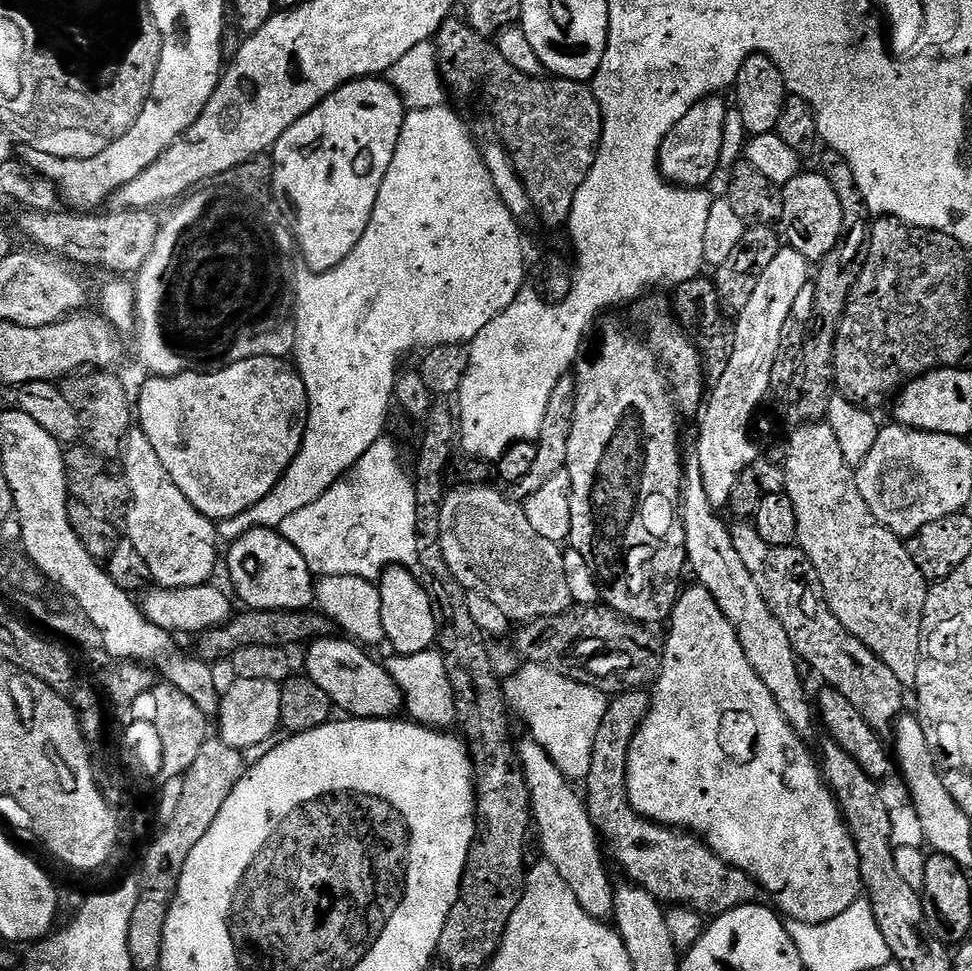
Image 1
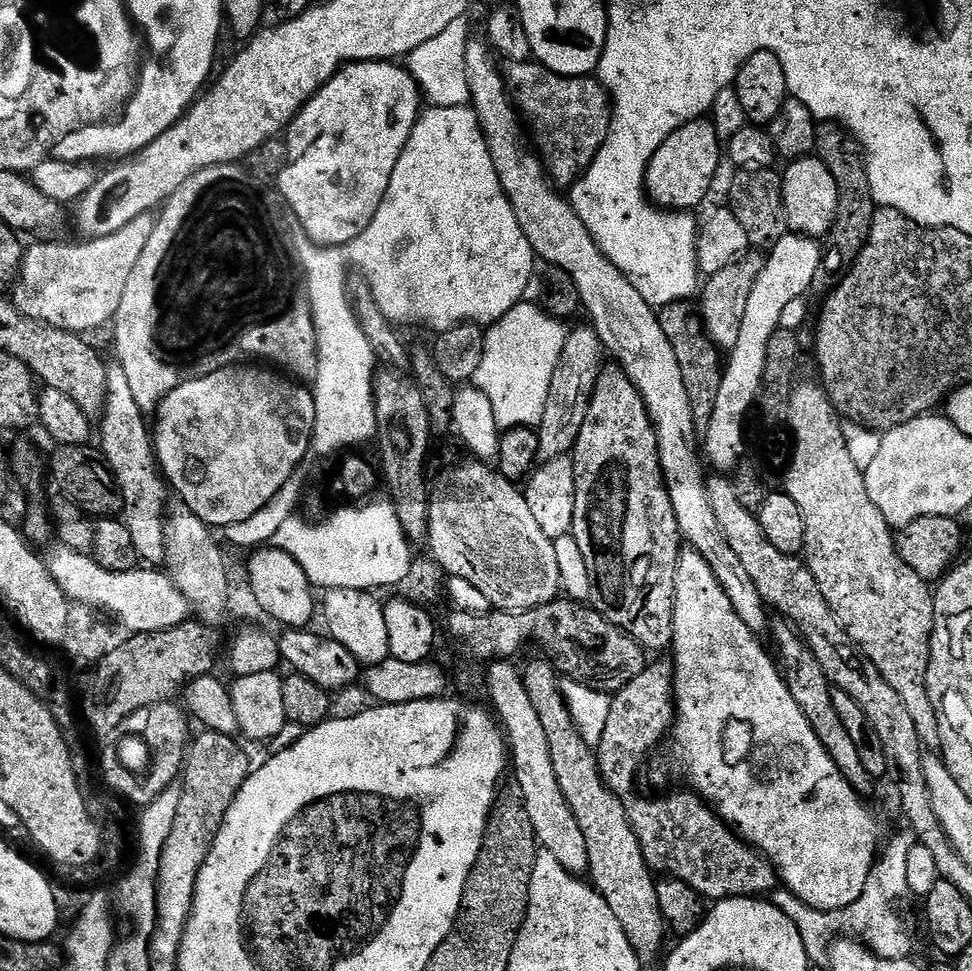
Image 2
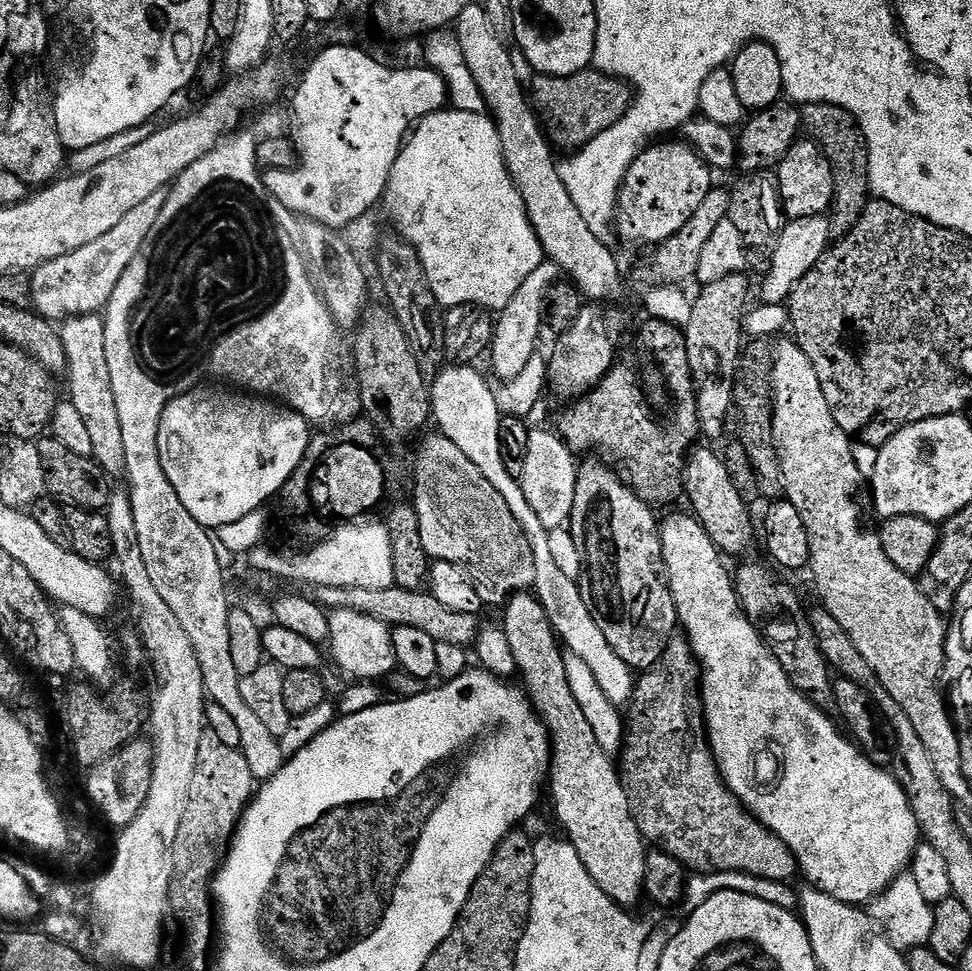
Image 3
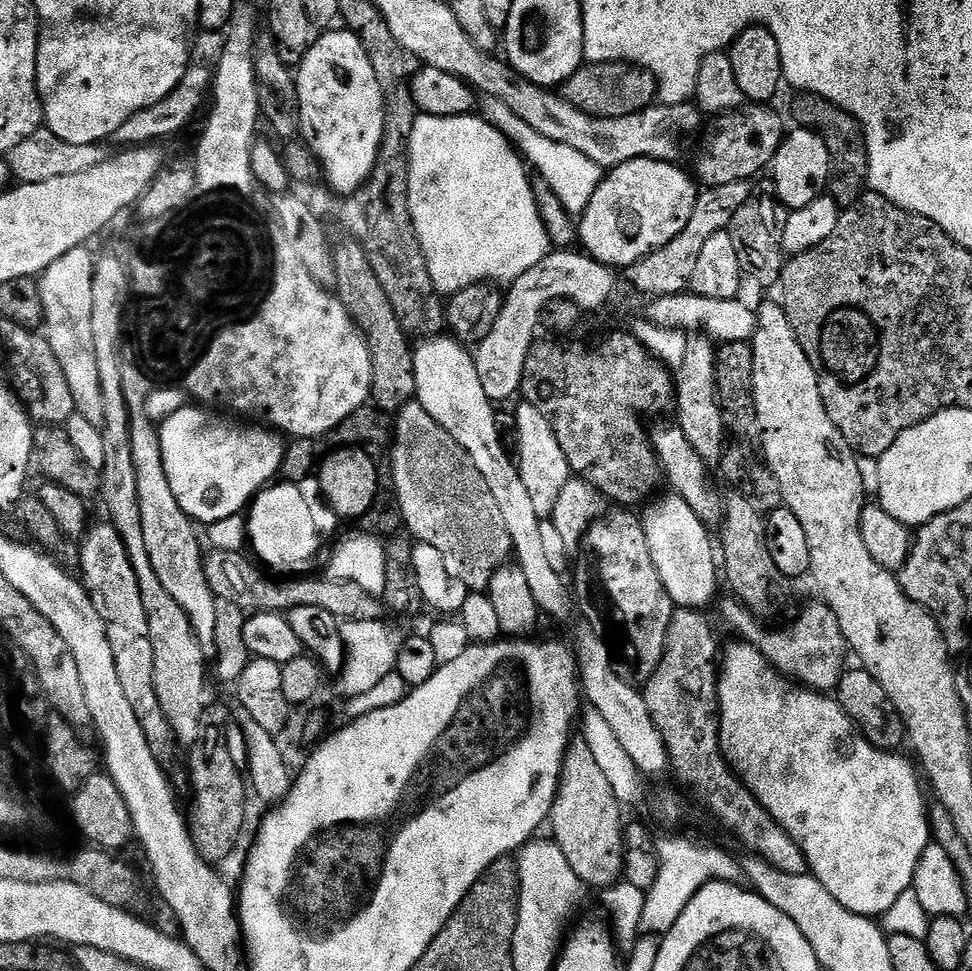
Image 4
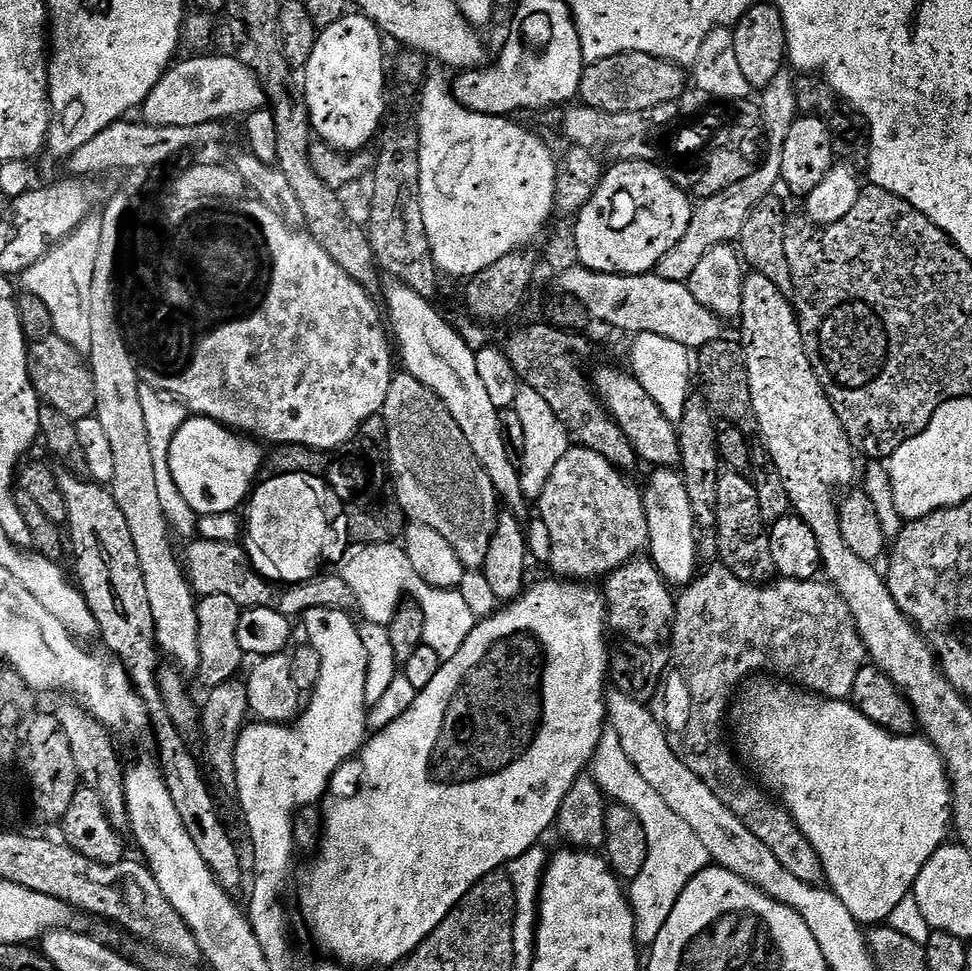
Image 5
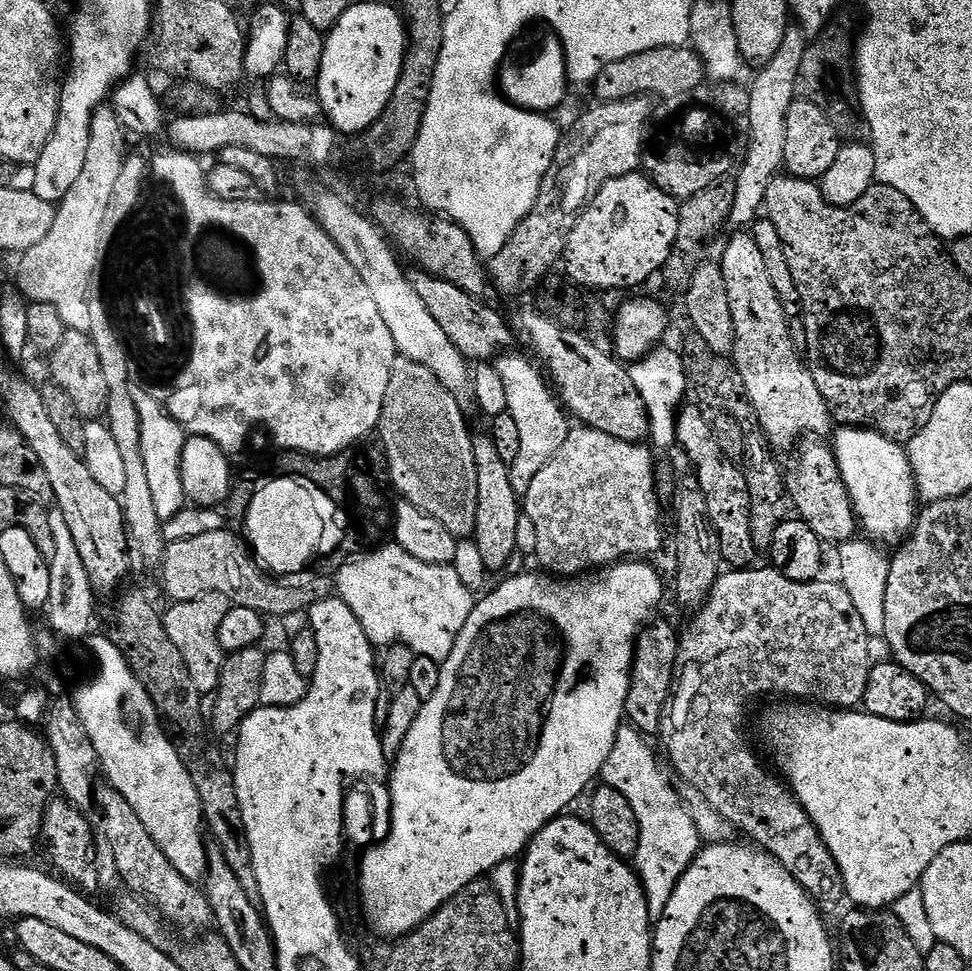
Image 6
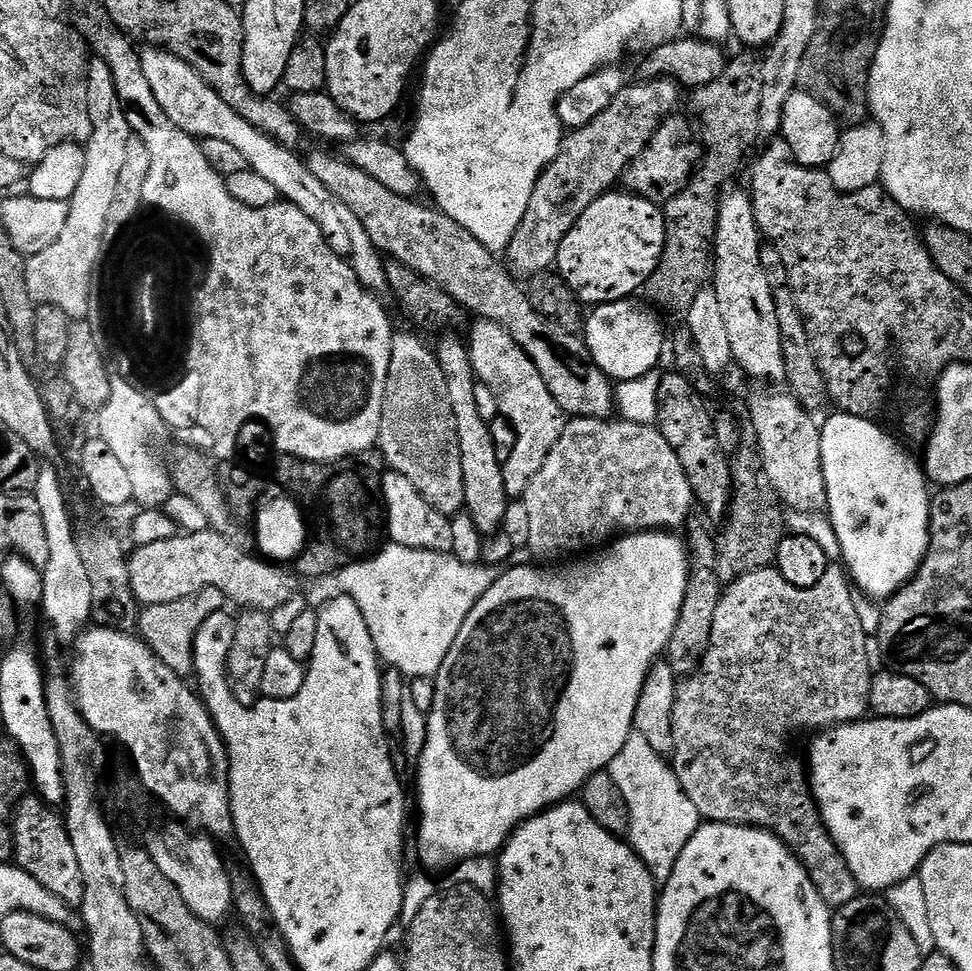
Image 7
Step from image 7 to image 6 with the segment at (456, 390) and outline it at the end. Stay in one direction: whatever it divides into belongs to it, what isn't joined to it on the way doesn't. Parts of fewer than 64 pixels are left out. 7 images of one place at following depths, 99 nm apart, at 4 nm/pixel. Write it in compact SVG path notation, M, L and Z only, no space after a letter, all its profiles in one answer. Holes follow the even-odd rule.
M473 435L472 449L474 466L478 472L478 516L474 539L482 554L482 562L488 567L489 573L496 574L511 562L512 556L517 555L516 539L522 504L512 485L510 465L502 462L502 457L498 455L498 449L494 446L491 435Z

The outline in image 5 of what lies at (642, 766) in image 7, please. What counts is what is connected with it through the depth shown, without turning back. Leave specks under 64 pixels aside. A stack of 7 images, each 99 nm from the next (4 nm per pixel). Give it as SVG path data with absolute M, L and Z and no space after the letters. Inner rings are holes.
M605 727L604 733L598 738L596 752L592 755L590 775L609 801L630 806L630 810L634 810L634 814L638 814L638 818L642 818L642 826L646 829L646 846L648 847L646 866L642 866L642 874L638 874L638 878L634 878L630 882L626 895L634 914L634 934L637 945L651 946L658 938L662 926L666 926L666 918L670 918L670 910L674 910L682 890L686 890L686 886L690 886L690 882L701 870L709 867L708 851L706 846L702 846L698 834L694 834L694 830L690 830L690 826L686 826L686 822L682 822L682 818L678 818L678 814L674 814L674 810L670 810L670 806L666 806L662 794L658 794L658 790L653 790L646 783L646 778L642 778L642 774L638 774L634 762L630 762L630 758L626 758L626 750L622 750L622 742L618 742L618 734L612 728Z

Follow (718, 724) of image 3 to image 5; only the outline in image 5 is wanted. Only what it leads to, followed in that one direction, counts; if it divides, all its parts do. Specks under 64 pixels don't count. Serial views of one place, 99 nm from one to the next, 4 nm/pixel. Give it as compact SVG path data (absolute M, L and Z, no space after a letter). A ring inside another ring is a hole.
M656 468L653 476L649 478L648 485L643 485L644 509L646 510L646 526L648 527L648 546L650 559L660 575L672 586L687 586L696 579L696 535L698 529L696 520L692 516L692 503L686 494L683 475L676 468ZM764 678L749 679L739 689L730 708L730 732L731 735L732 732L736 735L734 748L739 759L746 765L747 771L779 803L783 804L794 818L798 830L802 830L802 834L810 838L810 846L814 846L814 850L818 850L818 858L822 858L827 887L839 898L842 906L846 906L846 910L850 910L850 914L862 926L876 926L887 921L894 906L898 906L898 902L902 902L902 898L906 898L915 889L916 879L922 866L926 866L926 862L930 862L933 854L949 839L952 822L952 782L948 779L948 769L944 767L944 759L923 735L891 736L889 732L870 722L870 718L863 716L848 700L818 696L815 692L809 692L780 678L760 679Z

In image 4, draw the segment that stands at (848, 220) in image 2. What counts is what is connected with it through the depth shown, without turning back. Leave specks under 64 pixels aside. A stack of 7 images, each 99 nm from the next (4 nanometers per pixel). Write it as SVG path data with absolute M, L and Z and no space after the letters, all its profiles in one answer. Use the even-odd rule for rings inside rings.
M796 92L792 100L792 116L801 128L811 128L820 133L826 150L830 150L832 174L830 195L837 204L856 203L866 191L868 183L868 143L863 126L846 110L813 92Z

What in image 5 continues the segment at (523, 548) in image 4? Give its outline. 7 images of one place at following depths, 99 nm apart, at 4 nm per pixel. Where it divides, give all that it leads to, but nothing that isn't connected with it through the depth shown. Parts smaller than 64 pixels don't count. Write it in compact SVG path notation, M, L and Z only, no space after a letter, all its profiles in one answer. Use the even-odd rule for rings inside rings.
M393 283L391 287L388 292L386 320L398 349L399 359L400 356L404 359L403 371L418 378L422 386L434 390L446 410L450 410L454 422L458 422L458 430L466 434L470 450L474 450L478 462L482 462L486 474L490 474L490 482L494 482L497 497L503 503L505 500L509 509L525 507L526 501L522 494L517 465L506 454L506 446L502 446L502 430L498 426L500 409L490 402L489 392L478 375L476 352L466 346L466 342L453 325L451 328L440 317L439 310L432 305L433 301L429 297L414 294L414 290L410 290L405 284Z

